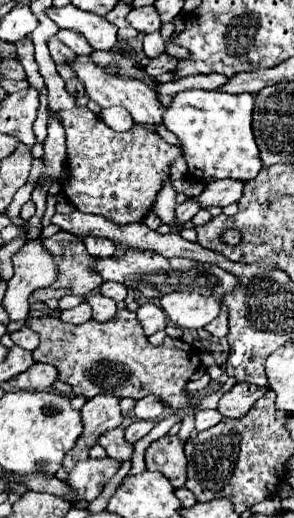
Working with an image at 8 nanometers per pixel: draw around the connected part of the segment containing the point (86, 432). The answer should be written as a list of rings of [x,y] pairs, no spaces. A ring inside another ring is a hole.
[[[105,393],[101,397],[89,399],[87,405],[81,409],[83,433],[77,439],[75,447],[65,455],[63,467],[67,471],[71,471],[77,461],[89,459],[89,449],[97,443],[101,433],[121,425],[123,415],[121,415],[121,409],[119,409],[119,401],[121,401],[119,397],[113,397],[113,395]]]

